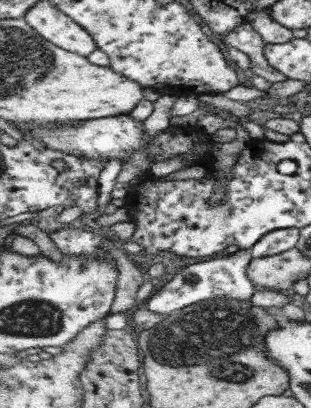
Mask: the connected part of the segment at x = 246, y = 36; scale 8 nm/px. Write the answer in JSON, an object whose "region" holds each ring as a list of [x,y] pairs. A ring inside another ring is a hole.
{"region":[[[249,22],[237,26],[237,28],[233,29],[233,32],[226,34],[222,42],[226,47],[239,50],[249,58],[249,70],[253,74],[261,76],[261,78],[271,83],[287,80],[285,74],[279,72],[267,62],[264,53],[264,46],[267,42]]]}

